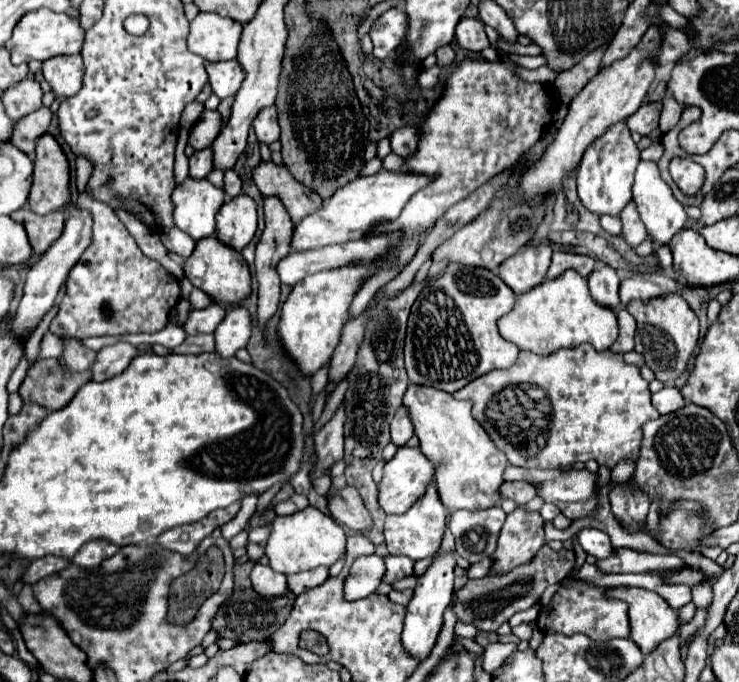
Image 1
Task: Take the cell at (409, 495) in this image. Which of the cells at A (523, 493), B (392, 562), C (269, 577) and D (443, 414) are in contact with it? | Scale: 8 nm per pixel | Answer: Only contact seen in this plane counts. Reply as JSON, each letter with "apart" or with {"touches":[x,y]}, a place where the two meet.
{"A":"apart","B":"apart","C":"apart","D":{"touches":[432,460]}}

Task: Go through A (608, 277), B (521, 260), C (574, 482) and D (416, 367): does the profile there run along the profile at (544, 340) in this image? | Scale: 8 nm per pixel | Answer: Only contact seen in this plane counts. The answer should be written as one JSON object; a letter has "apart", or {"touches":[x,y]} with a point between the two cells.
{"A":{"touches":[595,300]},"B":{"touches":[531,289]},"C":"apart","D":{"touches":[498,329]}}

